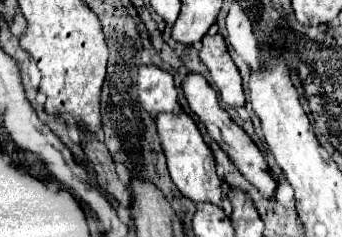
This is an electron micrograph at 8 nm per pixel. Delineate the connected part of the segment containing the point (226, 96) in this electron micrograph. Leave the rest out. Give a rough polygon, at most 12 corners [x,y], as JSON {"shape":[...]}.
{"shape":[[219,33],[203,37],[199,57],[223,101],[245,105],[241,75]]}

